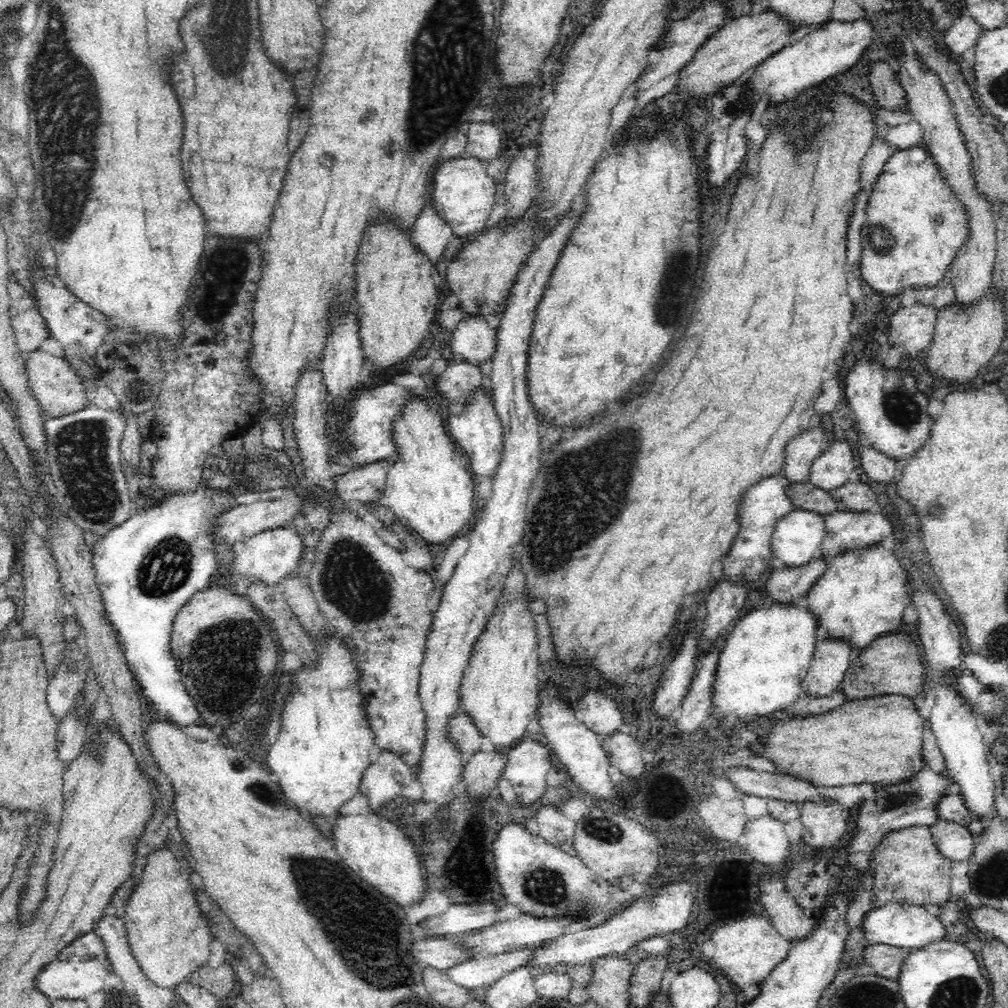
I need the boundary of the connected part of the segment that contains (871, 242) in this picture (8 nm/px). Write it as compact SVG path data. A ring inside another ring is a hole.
M920 143L888 157L865 208L859 269L866 283L884 294L936 284L970 234L964 207L946 185L935 158Z

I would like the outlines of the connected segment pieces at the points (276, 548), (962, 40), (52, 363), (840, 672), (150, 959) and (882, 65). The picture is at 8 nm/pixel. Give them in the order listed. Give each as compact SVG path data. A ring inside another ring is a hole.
M282 525L261 530L245 540L244 550L235 556L230 564L231 581L235 583L241 579L247 586L256 579L262 579L270 585L275 585L299 566L302 552L304 552L304 538L296 528L290 526L286 528Z
M960 14L940 36L940 42L952 56L959 57L966 48L972 48L976 44L982 31L982 24L972 15Z
M42 349L32 351L26 355L26 374L29 391L39 402L43 414L48 417L58 418L74 414L92 405L90 390L86 388L84 377L64 356L54 356Z
M826 638L818 642L810 669L803 680L804 694L824 697L840 688L855 653L851 642L844 638Z
M173 830L163 842L163 845L152 849L147 854L147 861L140 884L130 895L124 915L121 915L125 923L128 944L134 953L136 961L144 969L144 973L154 979L161 987L172 988L175 984L189 979L189 974L210 958L210 942L214 940L210 932L210 918L202 911L198 892L204 891L192 883L192 874L195 870L190 865L192 853L190 845L184 839L184 835Z
M873 60L868 64L868 82L872 86L875 100L882 107L904 107L905 98L901 86L897 84L896 69L886 61Z

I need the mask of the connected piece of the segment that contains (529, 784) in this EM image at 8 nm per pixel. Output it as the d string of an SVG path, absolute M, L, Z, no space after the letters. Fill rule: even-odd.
M516 741L508 746L503 774L511 782L518 801L534 803L548 789L547 775L550 763L550 747L545 741Z

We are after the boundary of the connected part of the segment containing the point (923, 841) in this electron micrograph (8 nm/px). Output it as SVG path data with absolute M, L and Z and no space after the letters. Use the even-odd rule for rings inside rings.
M914 826L900 832L888 834L876 848L874 852L874 898L872 906L874 909L880 908L888 903L912 903L918 906L944 906L952 897L952 878L954 878L954 861L942 855L936 847L932 831L926 826Z

